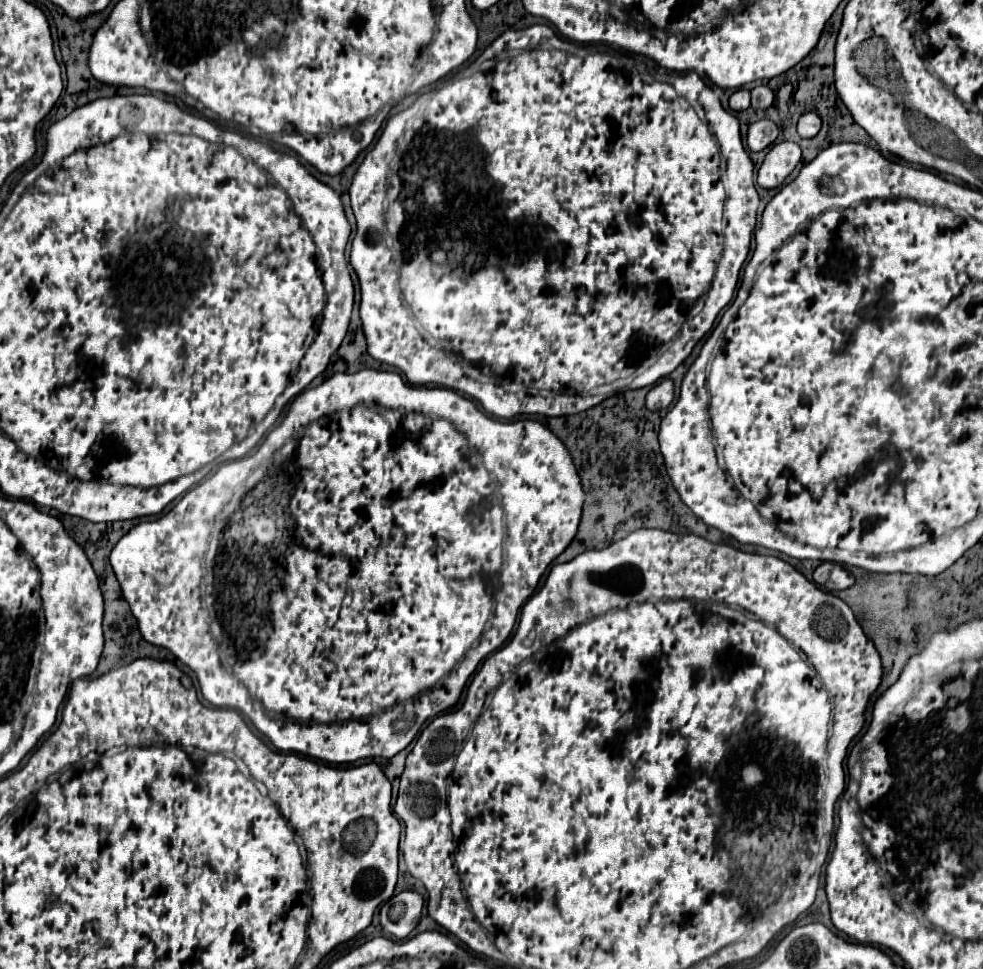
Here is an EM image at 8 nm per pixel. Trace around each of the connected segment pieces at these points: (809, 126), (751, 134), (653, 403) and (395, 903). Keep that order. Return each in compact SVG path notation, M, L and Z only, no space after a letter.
M805 113L805 115L801 115L797 125L799 125L799 137L801 139L811 139L819 133L821 119L819 119L817 113Z
M761 119L761 121L755 121L749 131L747 131L747 145L751 151L759 153L763 151L765 147L769 147L779 135L779 127L771 121L771 119Z
M665 377L663 381L659 381L649 393L647 393L647 407L651 411L661 411L665 407L669 407L675 399L675 387L673 381L669 377Z
M401 891L381 907L381 927L397 939L407 939L417 927L423 897L415 891Z

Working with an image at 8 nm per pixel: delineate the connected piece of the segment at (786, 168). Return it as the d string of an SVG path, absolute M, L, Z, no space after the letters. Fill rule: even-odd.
M781 141L771 147L763 165L757 173L757 183L765 189L781 187L783 181L791 175L795 165L801 161L801 149L793 141Z

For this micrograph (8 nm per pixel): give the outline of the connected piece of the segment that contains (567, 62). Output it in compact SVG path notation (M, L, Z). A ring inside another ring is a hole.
M534 24L519 30L509 29L504 34L483 53L481 59L478 57L462 67L459 73L453 74L459 79L446 77L437 82L433 90L427 91L412 106L387 121L375 147L359 165L349 189L351 207L357 219L357 233L351 243L351 265L361 283L361 321L367 337L367 351L373 359L397 367L413 385L437 385L464 396L475 397L487 413L501 419L509 419L517 413L561 417L595 407L607 397L629 387L639 389L653 385L687 359L695 343L713 327L719 311L733 299L739 271L747 259L756 225L759 194L755 191L753 163L741 141L739 121L723 109L717 95L697 73L675 75L669 85L657 81L649 73L641 73L639 69L645 69L645 61L639 57L629 57L627 53L619 51L579 51L579 45L561 41L553 29L545 24ZM483 61L495 61L495 65L489 71L483 71L480 70ZM699 115L705 115L711 129L699 119ZM449 137L451 141L457 139L455 149L449 149ZM719 149L727 163L727 179L731 179L729 191L725 191L723 185ZM437 165L443 165L443 189L433 189L433 183L437 185L439 181ZM649 355L657 355L657 361L643 377L636 377L641 372L640 364ZM459 359L495 369L505 367L501 375L511 375L513 383L521 385L523 389L507 391L497 383L481 383L463 371Z

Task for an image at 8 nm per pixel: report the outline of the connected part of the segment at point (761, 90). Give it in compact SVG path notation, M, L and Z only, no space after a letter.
M757 85L751 91L751 107L769 109L773 105L773 91L767 85Z

